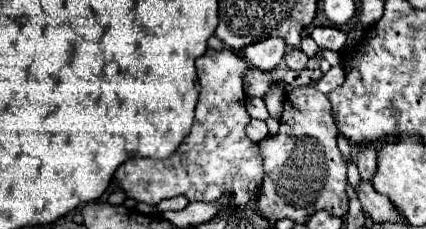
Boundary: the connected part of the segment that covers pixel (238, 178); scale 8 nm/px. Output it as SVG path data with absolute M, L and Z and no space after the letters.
M209 49L197 59L197 77L201 93L195 107L195 121L189 135L181 141L179 149L165 161L155 159L129 159L117 173L117 185L135 201L157 205L163 199L185 195L189 201L215 201L223 195L231 197L233 207L245 205L255 199L255 189L263 179L261 153L253 143L245 127L251 121L245 109L245 93L241 75L247 69L247 61L241 61L233 51Z

